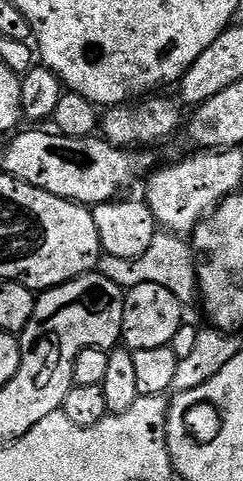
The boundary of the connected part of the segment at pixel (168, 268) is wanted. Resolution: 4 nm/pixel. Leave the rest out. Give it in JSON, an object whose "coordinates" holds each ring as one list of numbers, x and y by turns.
{"coordinates":[[172,232,157,233,151,240,151,248,147,248,147,252,143,252,143,256,138,258,120,258,105,254,99,270,125,292,139,284,159,284,166,286,183,304,196,303,199,298,197,267,192,245,184,237]]}

